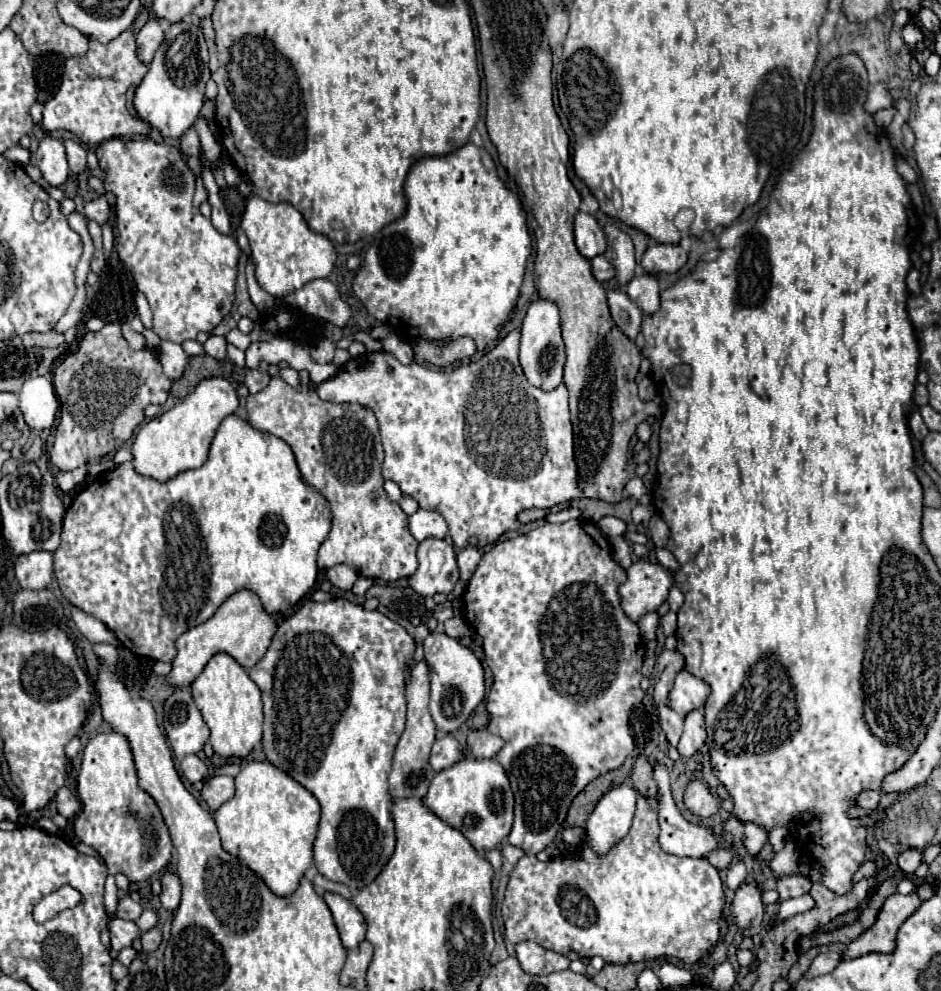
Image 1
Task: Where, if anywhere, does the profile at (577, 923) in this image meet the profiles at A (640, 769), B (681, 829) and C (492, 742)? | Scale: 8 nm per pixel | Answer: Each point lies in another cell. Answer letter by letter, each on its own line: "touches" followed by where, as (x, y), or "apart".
A: touches (647, 797)
B: touches (659, 841)
C: apart

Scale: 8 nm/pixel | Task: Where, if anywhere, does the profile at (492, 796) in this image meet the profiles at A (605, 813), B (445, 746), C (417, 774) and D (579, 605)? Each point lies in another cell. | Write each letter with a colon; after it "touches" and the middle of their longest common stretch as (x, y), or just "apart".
A: apart
B: touches (451, 765)
C: touches (429, 784)
D: touches (512, 793)

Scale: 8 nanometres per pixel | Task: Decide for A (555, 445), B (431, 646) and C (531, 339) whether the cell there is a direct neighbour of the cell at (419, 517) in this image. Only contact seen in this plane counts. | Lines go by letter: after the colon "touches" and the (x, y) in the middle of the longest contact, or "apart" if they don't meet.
A: touches (441, 516)
B: apart
C: apart

